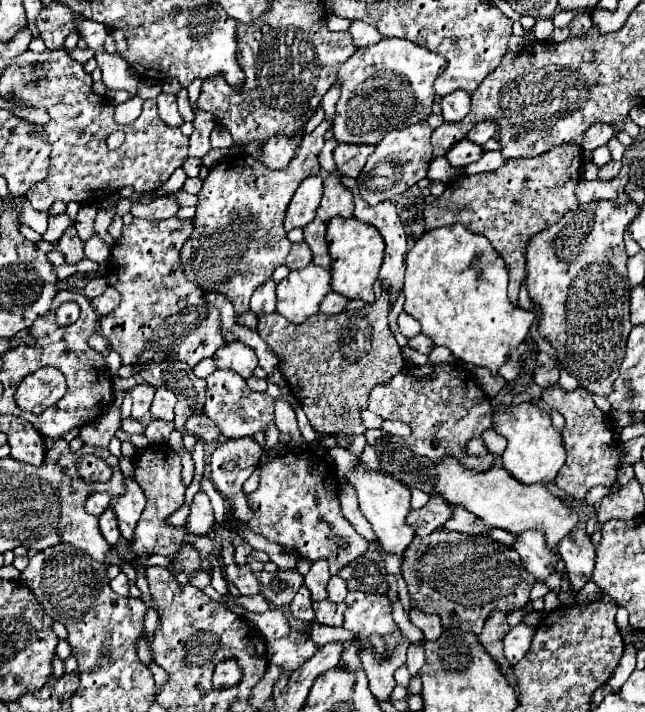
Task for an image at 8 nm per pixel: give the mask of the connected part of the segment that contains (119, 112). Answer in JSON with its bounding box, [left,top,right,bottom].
[115,97,143,125]

